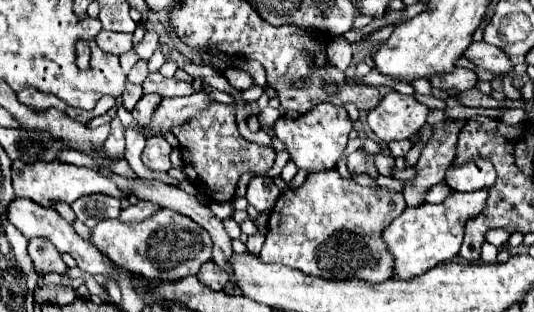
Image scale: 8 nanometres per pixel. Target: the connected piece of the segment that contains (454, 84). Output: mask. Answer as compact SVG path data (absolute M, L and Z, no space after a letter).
M454 67L452 71L444 73L444 75L434 75L430 79L432 87L436 89L444 89L444 91L468 91L472 87L476 87L478 83L478 75L470 69L464 67Z

